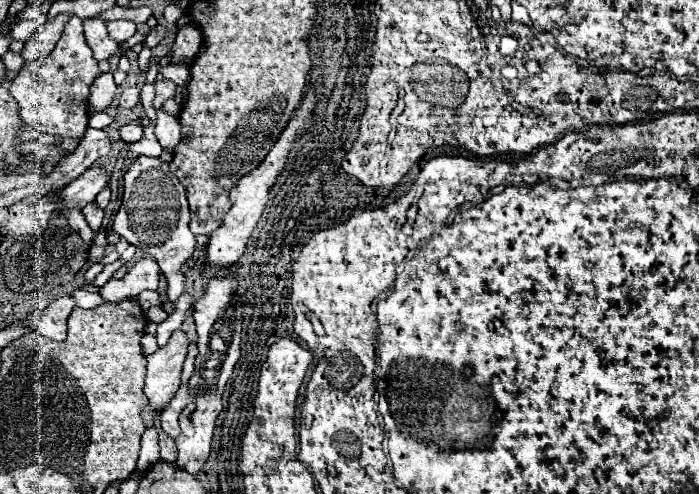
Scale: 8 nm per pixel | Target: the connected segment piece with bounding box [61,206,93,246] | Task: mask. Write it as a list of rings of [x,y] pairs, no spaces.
[[[77,206],[75,208],[63,208],[61,210],[61,216],[65,216],[67,222],[69,222],[69,226],[75,232],[81,234],[81,238],[87,242],[87,246],[91,246],[91,242],[93,242],[93,230],[89,228],[89,224],[87,224],[81,208],[77,208]]]

